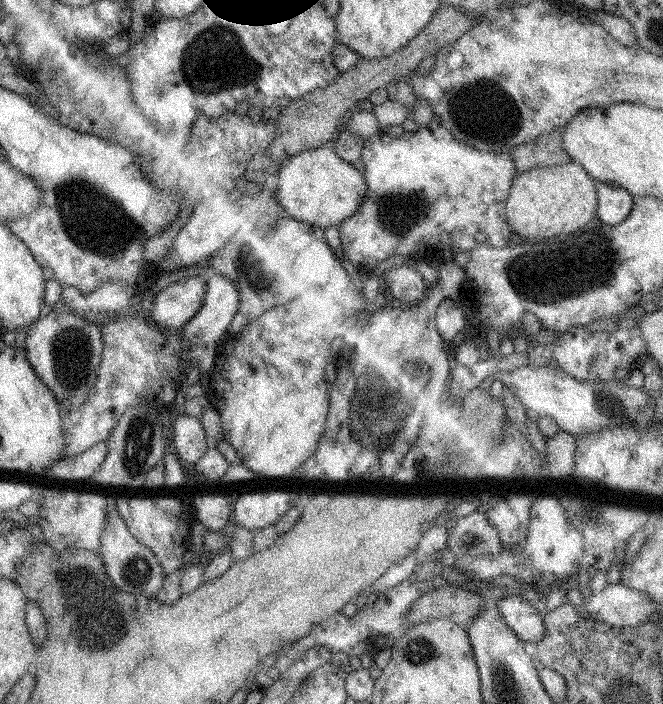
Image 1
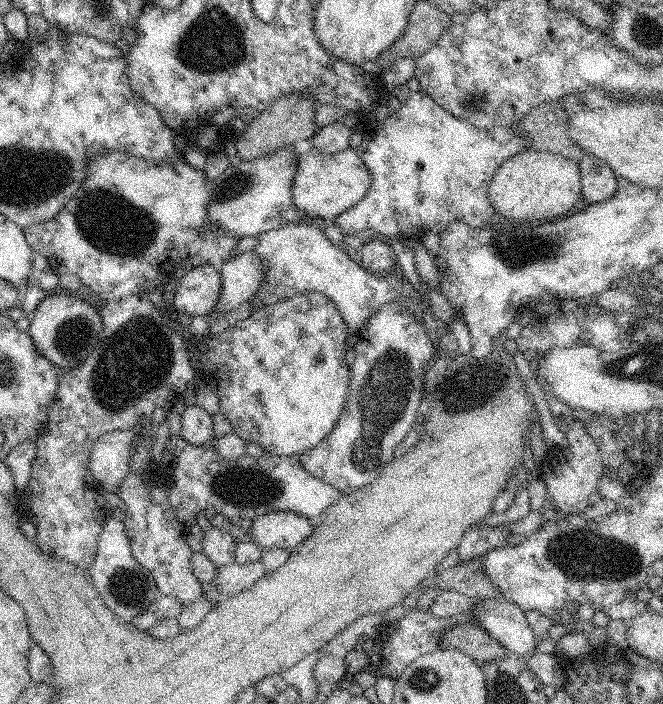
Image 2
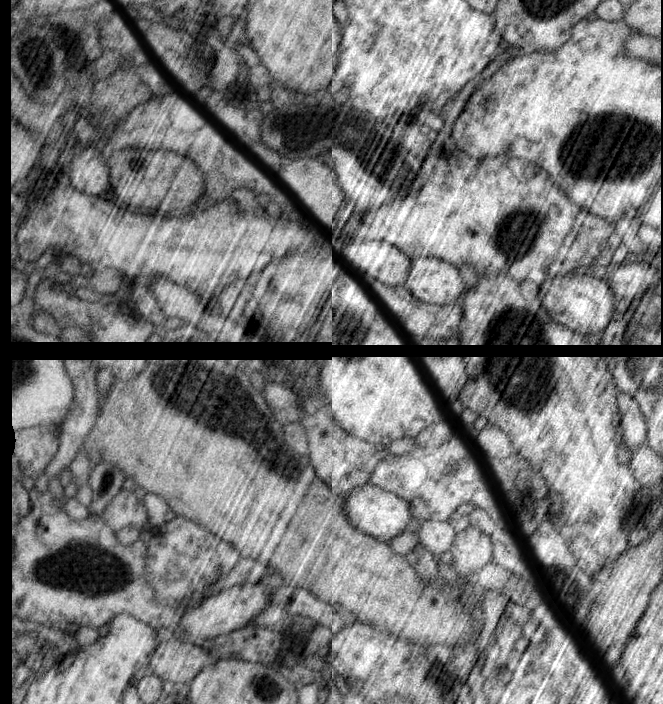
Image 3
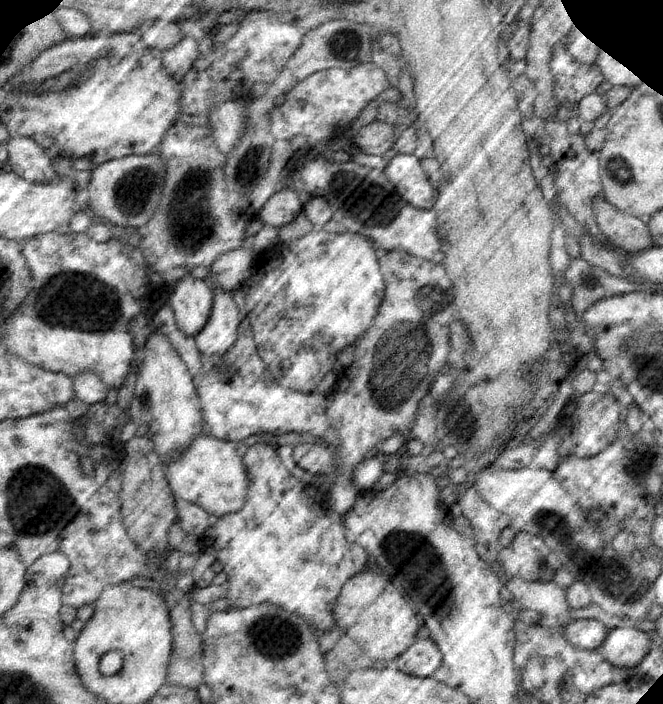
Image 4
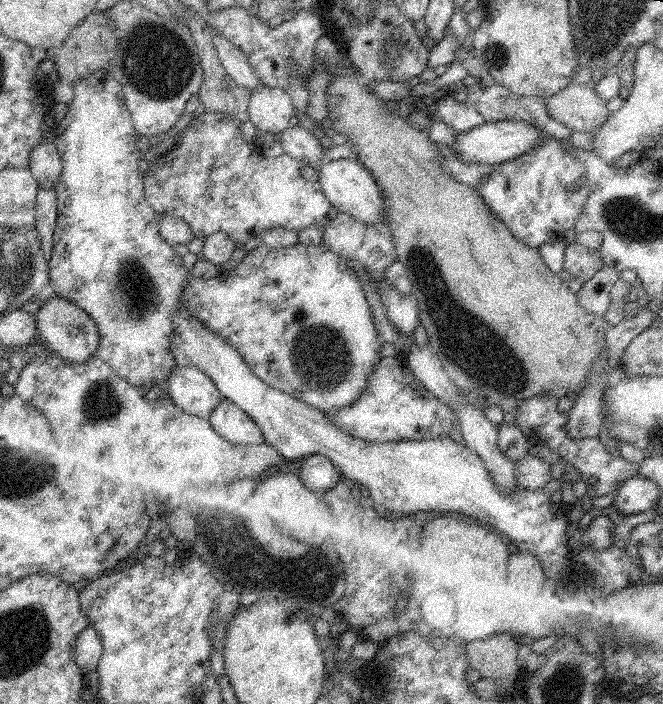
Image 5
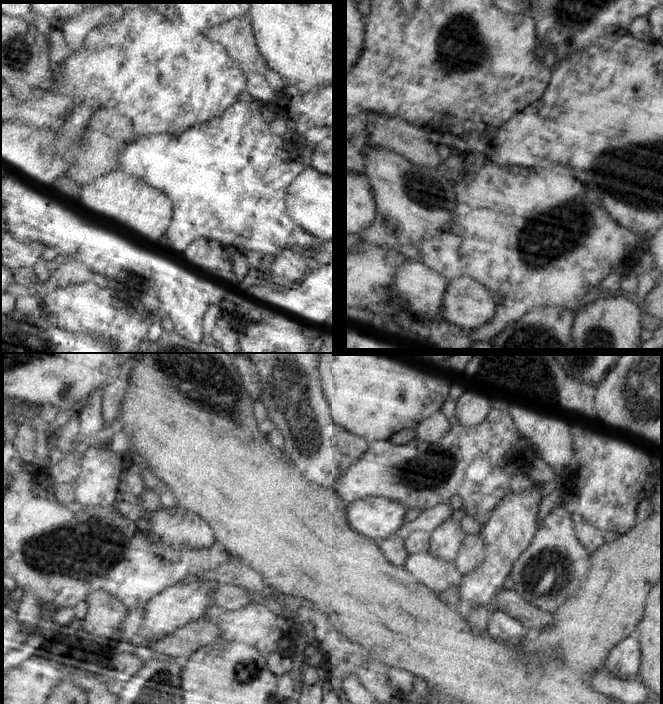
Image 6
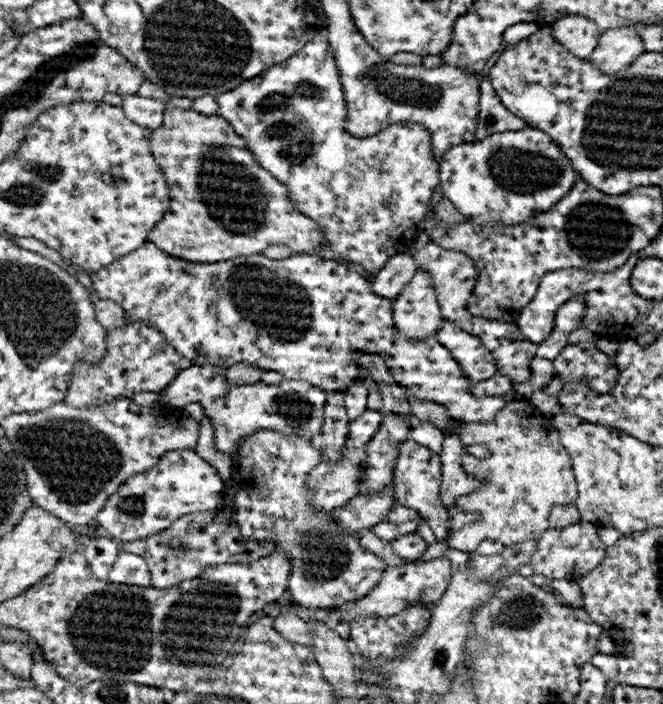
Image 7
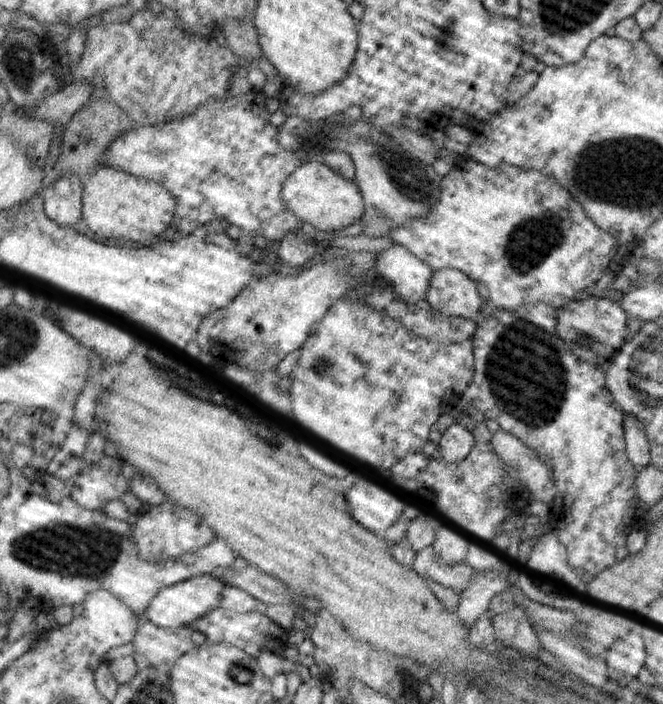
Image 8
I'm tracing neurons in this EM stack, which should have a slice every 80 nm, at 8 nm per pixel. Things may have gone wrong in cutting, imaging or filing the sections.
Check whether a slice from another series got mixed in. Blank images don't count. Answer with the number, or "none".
7

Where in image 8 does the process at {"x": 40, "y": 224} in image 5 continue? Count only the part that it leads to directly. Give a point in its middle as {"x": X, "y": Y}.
{"x": 636, "y": 446}

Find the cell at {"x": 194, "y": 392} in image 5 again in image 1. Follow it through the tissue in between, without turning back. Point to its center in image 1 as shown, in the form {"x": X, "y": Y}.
{"x": 172, "y": 308}

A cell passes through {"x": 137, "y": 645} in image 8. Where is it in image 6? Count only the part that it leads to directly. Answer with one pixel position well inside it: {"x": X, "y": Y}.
{"x": 180, "y": 645}

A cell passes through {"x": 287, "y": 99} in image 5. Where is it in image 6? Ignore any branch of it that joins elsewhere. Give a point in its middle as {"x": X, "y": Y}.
{"x": 444, "y": 542}

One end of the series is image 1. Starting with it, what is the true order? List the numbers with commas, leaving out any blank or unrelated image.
1, 4, 2, 6, 8, 3, 5

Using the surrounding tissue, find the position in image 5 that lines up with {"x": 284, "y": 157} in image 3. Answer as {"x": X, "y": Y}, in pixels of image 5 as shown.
{"x": 325, "y": 553}

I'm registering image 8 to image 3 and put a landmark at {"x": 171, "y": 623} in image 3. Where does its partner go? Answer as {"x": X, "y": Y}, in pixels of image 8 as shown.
{"x": 149, "y": 604}

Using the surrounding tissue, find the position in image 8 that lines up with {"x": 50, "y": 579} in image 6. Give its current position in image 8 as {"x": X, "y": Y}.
{"x": 47, "y": 578}

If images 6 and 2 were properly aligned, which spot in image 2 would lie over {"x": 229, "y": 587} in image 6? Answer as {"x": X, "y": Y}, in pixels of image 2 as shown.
{"x": 442, "y": 597}

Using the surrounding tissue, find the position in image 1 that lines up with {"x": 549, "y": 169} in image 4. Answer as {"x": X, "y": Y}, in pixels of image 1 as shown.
{"x": 364, "y": 605}

